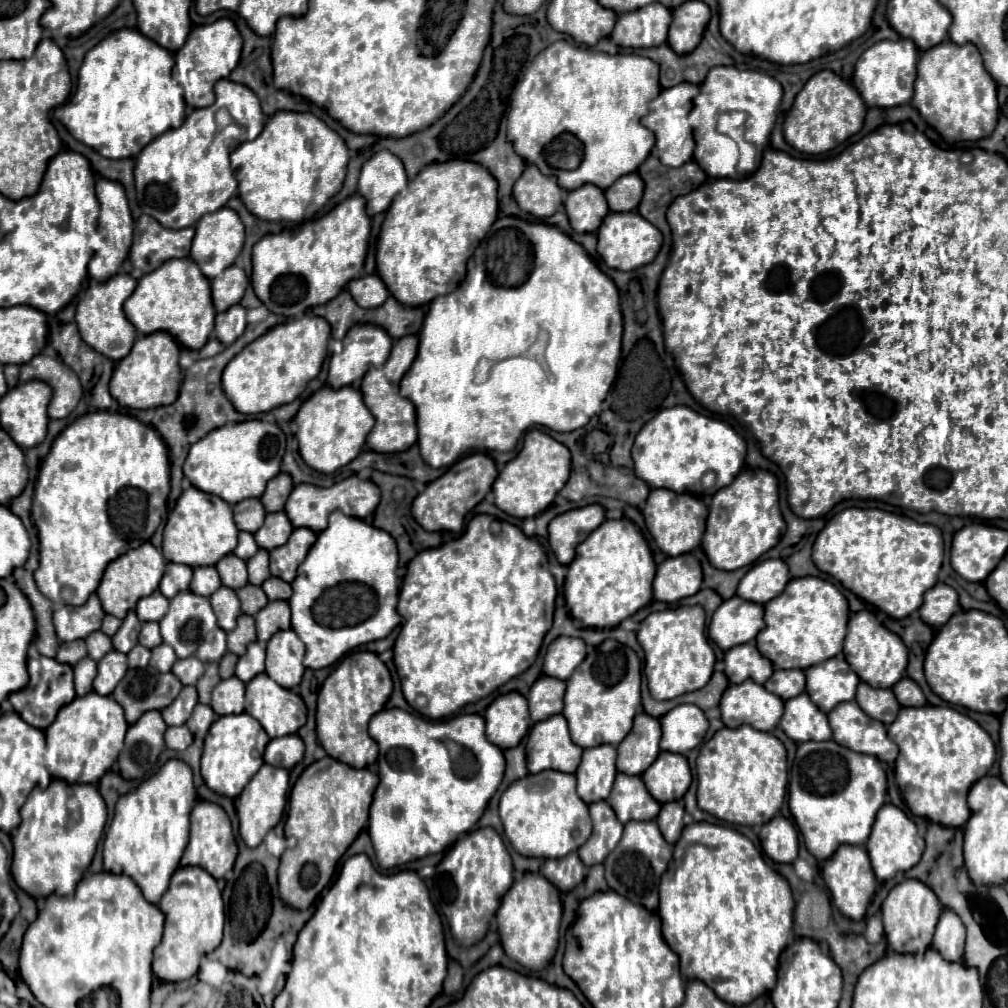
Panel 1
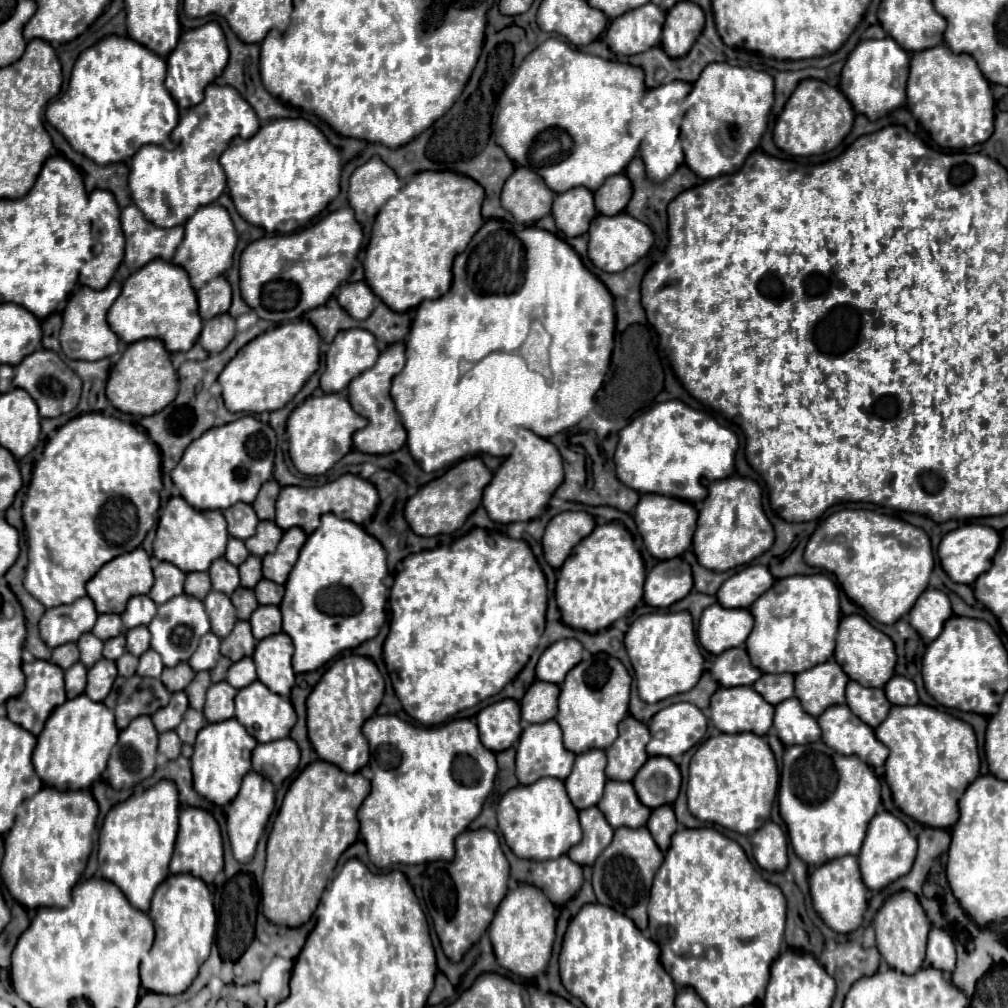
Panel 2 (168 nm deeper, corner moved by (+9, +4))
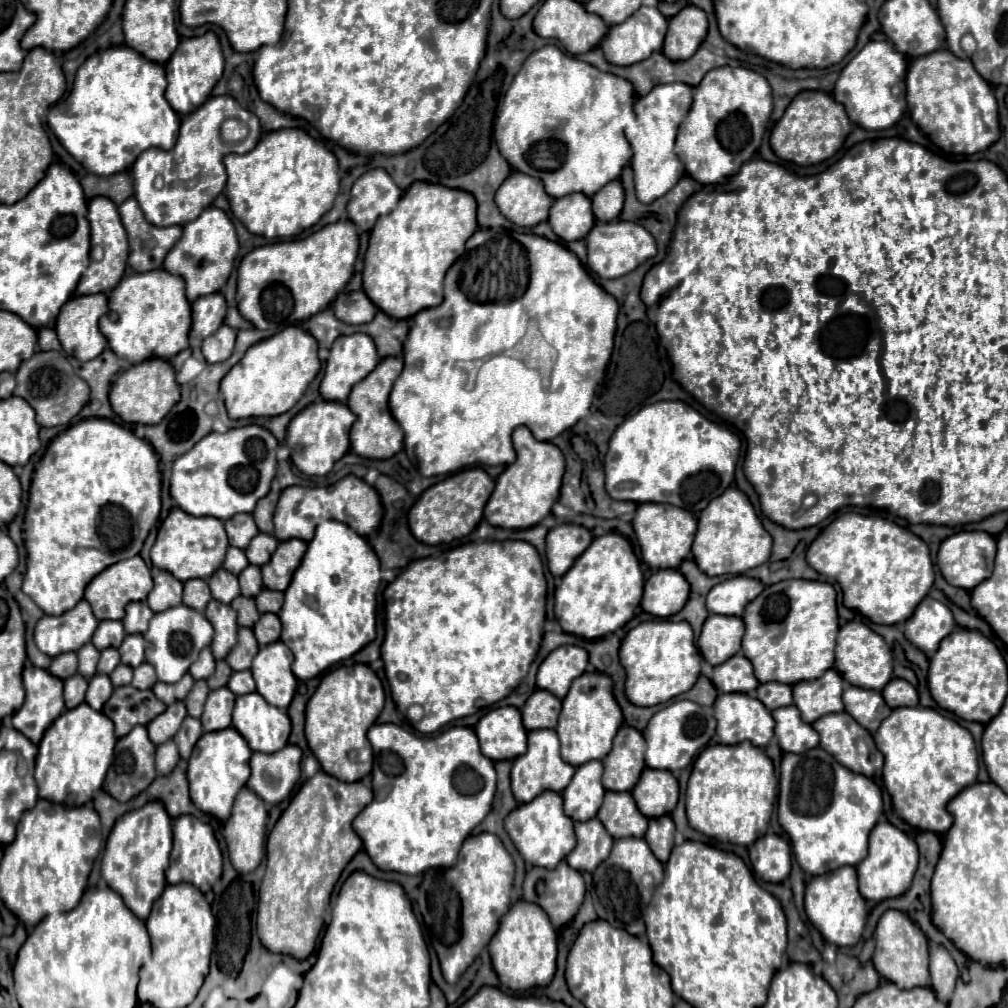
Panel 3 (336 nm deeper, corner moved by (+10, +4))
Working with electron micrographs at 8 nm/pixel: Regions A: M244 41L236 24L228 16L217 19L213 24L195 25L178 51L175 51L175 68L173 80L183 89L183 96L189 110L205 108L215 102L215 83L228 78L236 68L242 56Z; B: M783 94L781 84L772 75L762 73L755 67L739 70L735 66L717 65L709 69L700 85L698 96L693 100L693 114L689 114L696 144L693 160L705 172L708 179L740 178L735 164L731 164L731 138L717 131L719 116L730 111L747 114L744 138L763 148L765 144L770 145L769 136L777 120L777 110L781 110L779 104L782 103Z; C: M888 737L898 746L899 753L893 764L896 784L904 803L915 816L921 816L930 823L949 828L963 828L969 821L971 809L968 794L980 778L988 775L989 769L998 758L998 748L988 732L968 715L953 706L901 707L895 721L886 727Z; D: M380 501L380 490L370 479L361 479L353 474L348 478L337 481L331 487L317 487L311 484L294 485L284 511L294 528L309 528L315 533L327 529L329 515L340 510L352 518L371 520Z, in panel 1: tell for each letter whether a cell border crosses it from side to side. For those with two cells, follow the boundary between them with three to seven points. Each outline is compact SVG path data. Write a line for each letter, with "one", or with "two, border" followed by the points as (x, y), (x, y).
A: one
B: one
C: one
D: one

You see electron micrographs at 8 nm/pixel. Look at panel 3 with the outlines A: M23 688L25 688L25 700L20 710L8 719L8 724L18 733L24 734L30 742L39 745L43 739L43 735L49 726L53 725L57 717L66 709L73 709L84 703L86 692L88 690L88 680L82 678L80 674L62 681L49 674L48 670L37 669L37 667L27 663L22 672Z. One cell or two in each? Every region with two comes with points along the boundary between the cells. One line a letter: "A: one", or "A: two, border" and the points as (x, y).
A: two, border (64, 681), (63, 703), (66, 708)

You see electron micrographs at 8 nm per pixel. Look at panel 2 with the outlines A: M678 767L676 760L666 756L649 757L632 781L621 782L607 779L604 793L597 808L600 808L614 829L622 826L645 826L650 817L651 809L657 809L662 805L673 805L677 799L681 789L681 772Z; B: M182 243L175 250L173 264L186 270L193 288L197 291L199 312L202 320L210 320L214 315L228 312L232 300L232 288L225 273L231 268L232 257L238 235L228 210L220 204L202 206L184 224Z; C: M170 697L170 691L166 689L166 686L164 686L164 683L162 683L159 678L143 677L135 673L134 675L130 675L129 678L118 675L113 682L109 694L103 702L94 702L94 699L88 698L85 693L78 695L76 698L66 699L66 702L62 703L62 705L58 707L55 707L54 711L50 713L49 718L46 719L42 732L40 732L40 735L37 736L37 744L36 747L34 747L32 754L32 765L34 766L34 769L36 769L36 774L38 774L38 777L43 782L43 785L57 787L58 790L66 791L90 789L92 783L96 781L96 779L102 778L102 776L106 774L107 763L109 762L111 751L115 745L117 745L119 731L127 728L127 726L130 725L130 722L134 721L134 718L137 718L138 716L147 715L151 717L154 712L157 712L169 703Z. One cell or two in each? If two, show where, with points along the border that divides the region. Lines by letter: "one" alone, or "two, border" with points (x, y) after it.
A: two, border (632, 781), (637, 797), (644, 805), (651, 808)
B: two, border (224, 275), (218, 274), (210, 278), (197, 291)
C: two, border (103, 702), (113, 712), (114, 720), (119, 730)

